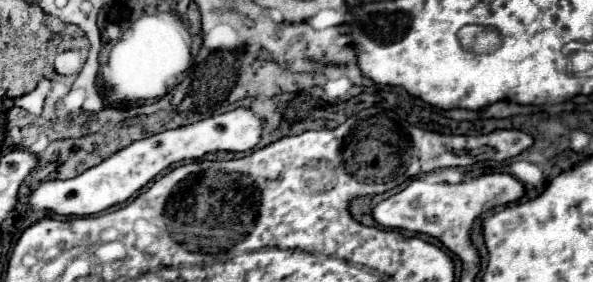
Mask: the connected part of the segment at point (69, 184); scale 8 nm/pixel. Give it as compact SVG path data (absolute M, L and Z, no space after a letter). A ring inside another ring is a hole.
M237 108L219 116L205 118L201 122L181 126L175 130L165 130L161 134L137 140L127 148L115 152L111 158L103 160L99 166L85 170L83 174L69 180L49 180L41 182L27 202L27 210L49 210L59 216L91 216L99 214L115 204L129 200L139 192L149 180L159 172L169 168L179 160L199 160L209 152L249 152L257 146L261 138L261 120L247 108Z

